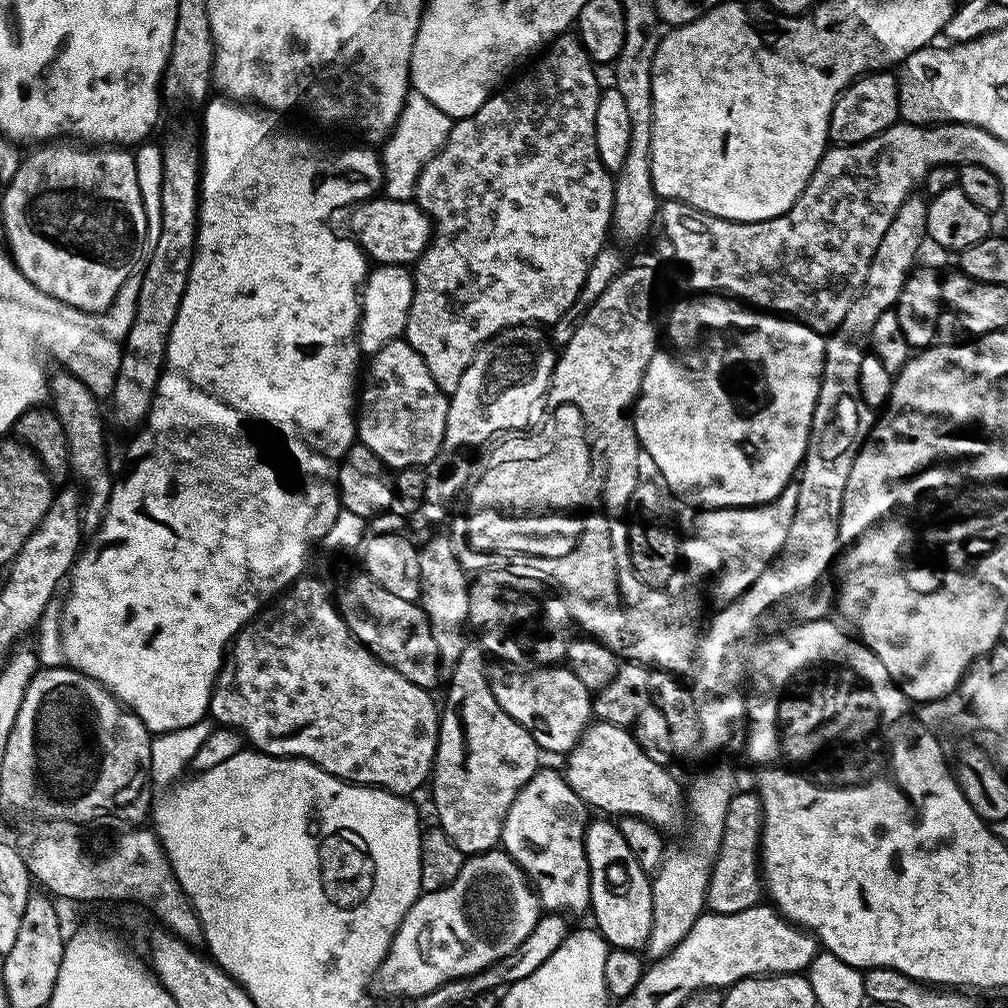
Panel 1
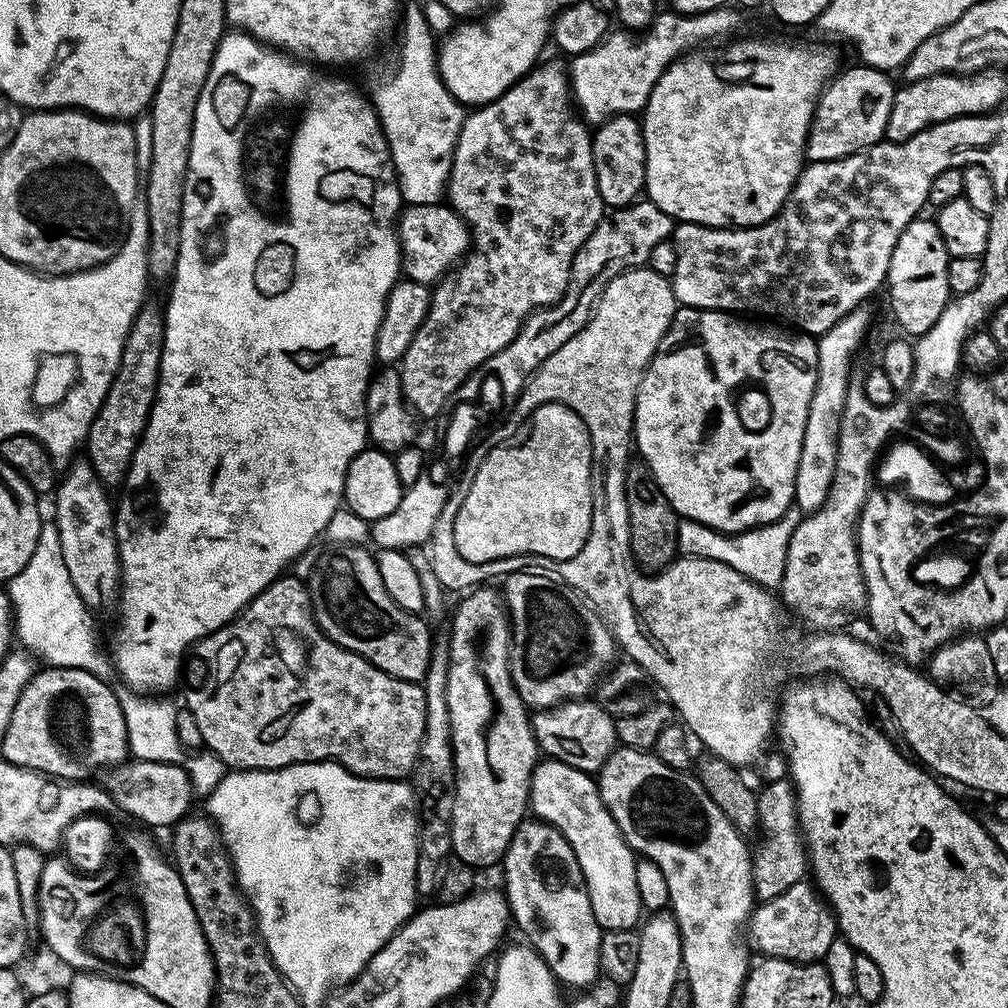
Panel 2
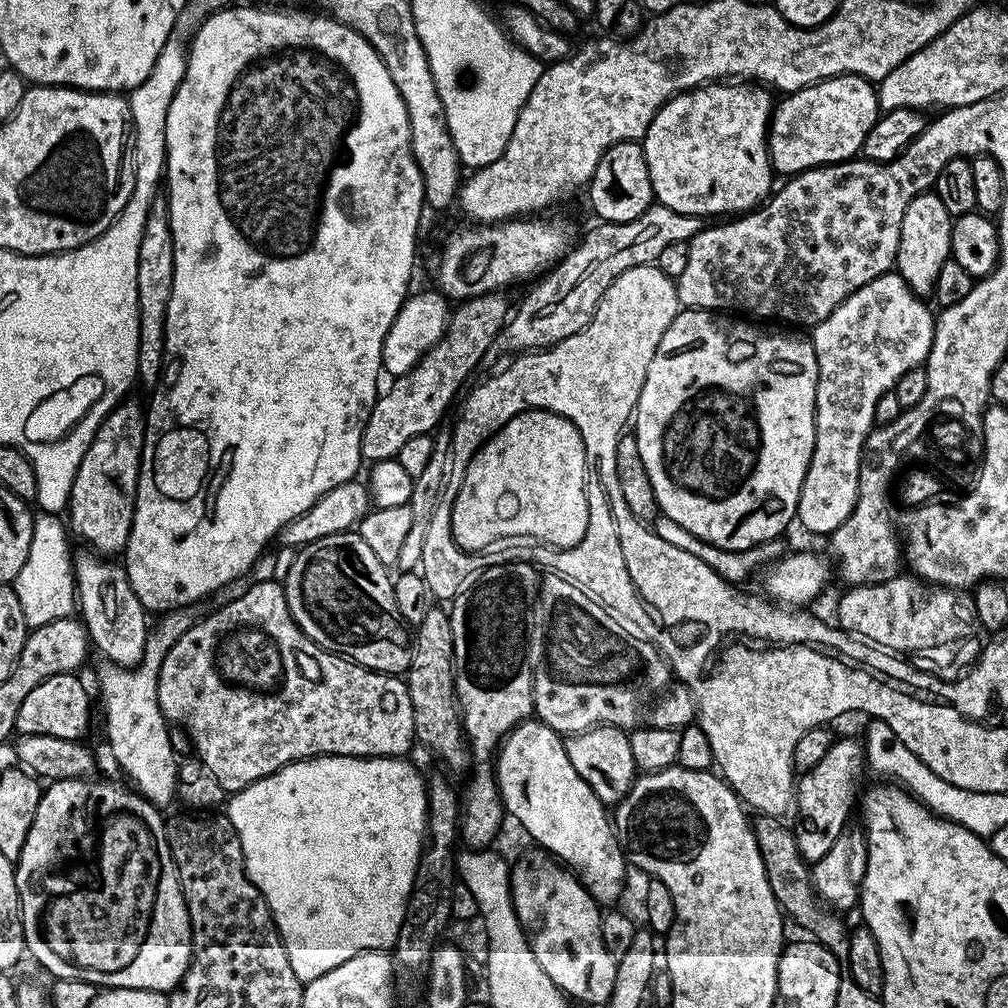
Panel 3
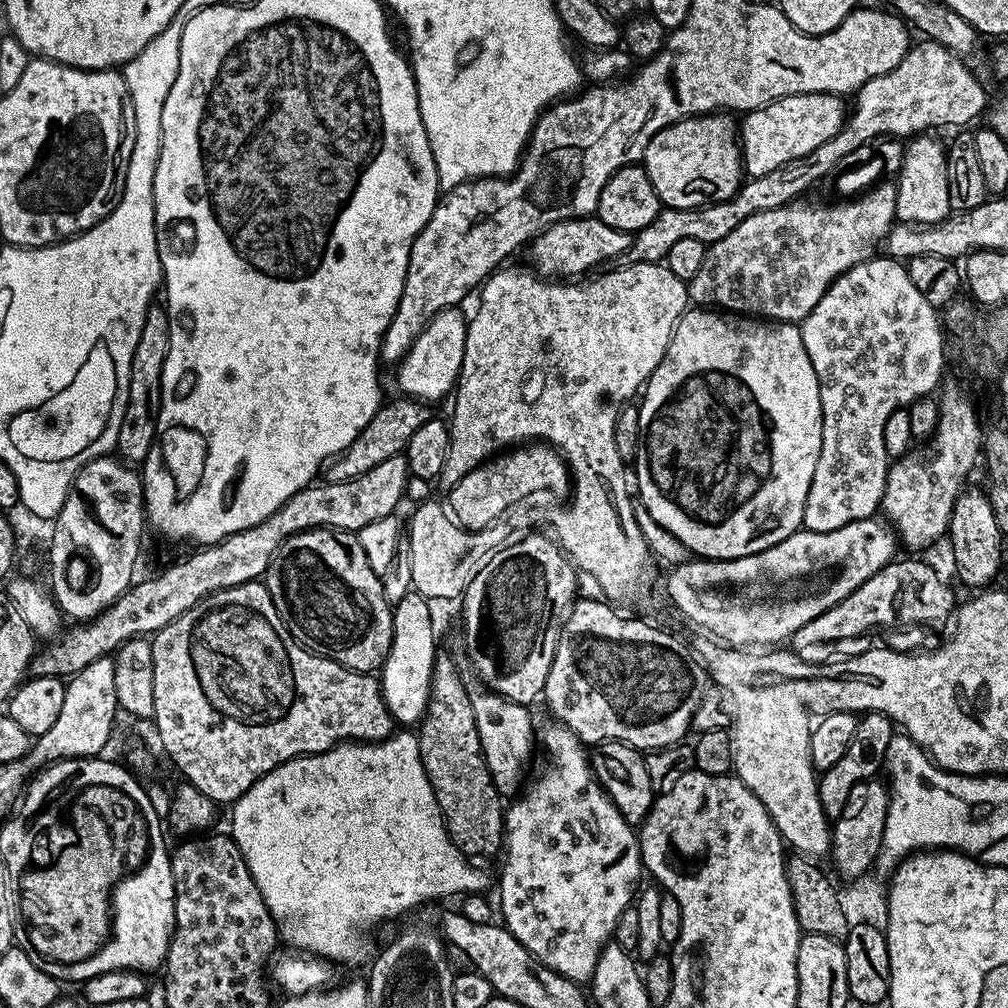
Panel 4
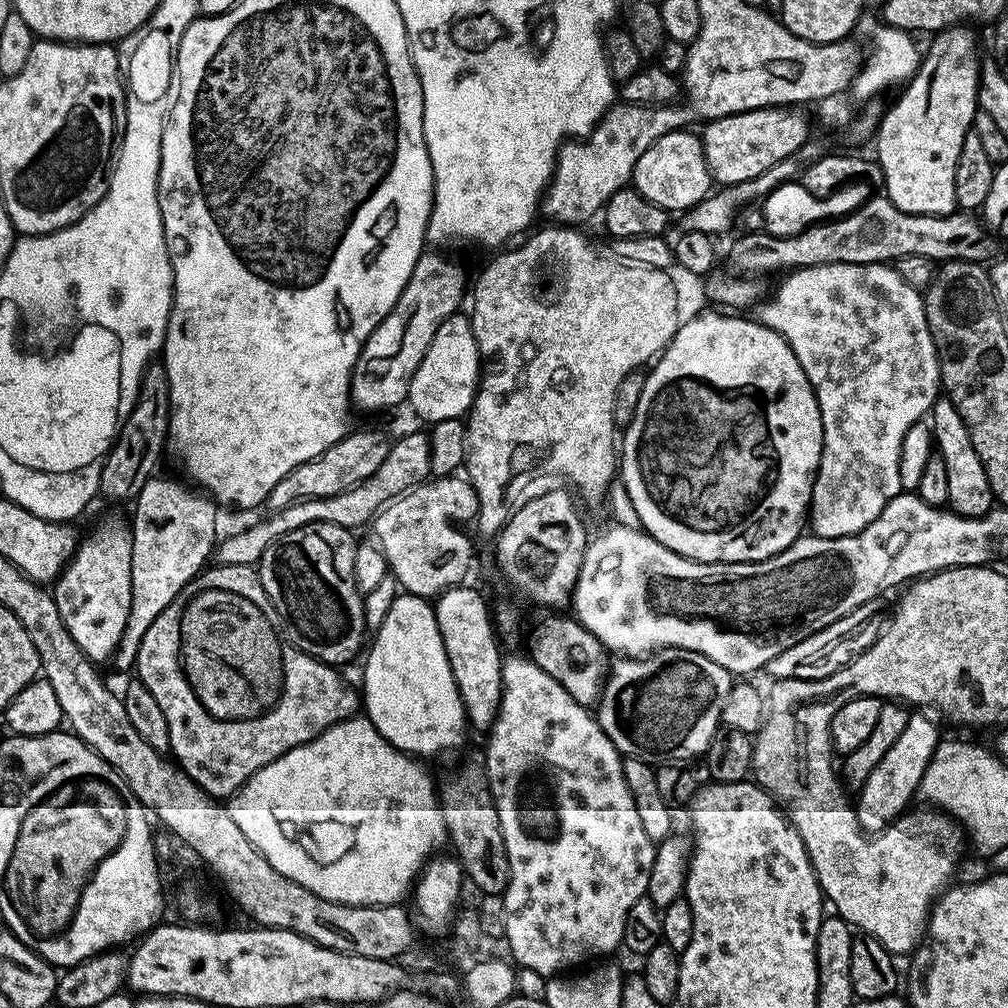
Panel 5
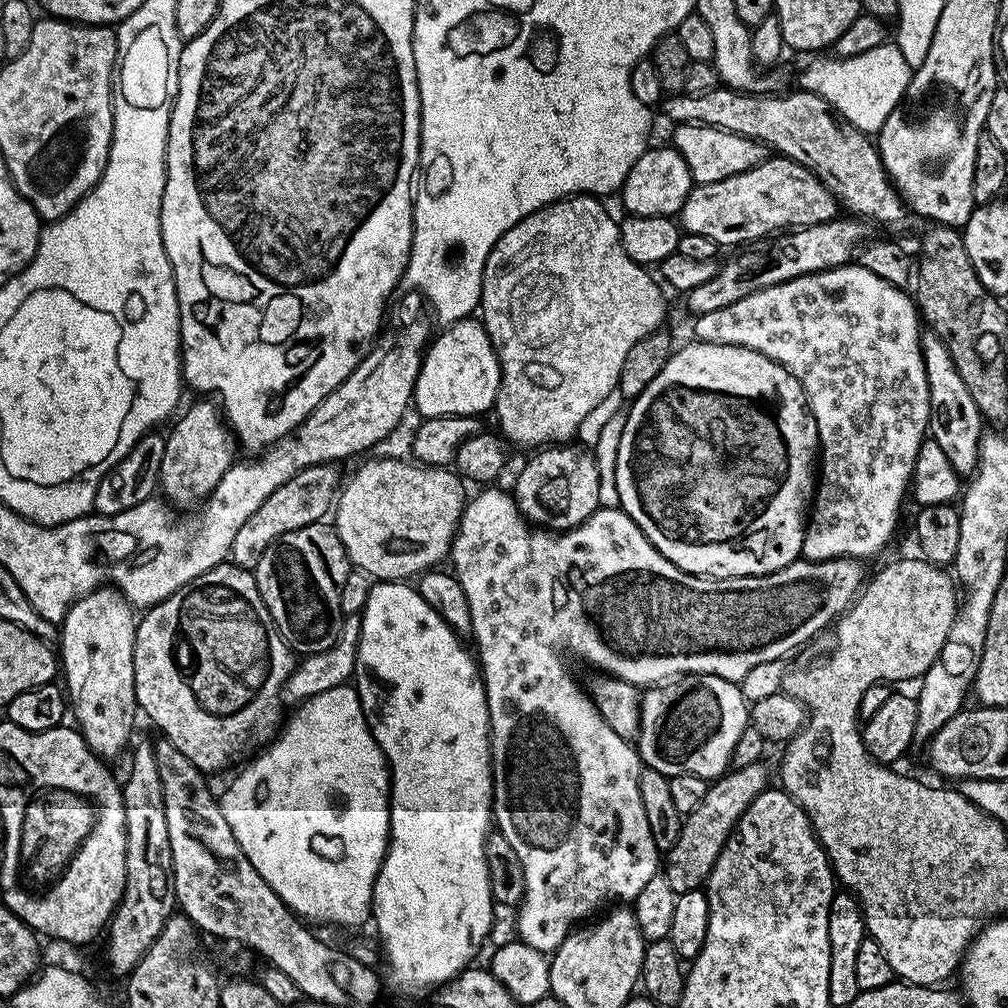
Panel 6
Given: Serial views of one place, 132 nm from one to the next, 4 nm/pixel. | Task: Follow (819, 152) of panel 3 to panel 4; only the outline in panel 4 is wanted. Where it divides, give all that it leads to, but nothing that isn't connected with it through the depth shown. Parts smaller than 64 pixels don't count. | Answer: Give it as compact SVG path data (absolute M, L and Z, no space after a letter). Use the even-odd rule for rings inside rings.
M807 92L806 94L783 96L780 100L775 100L747 113L738 124L740 158L744 162L745 173L749 177L770 174L770 170L778 170L778 166L782 166L786 162L794 162L794 158L802 158L806 154L810 154L810 150L818 150L818 146L822 146L822 142L830 142L830 138L834 138L834 134L838 134L838 130L842 130L846 119L846 104L844 108L844 104L840 100L843 99L839 95L830 92Z

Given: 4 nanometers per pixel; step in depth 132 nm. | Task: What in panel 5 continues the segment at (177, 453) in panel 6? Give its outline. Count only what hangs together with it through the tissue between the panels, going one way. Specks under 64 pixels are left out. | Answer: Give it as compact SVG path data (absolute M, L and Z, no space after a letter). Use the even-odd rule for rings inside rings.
M160 475L147 480L134 501L136 513L130 523L130 614L114 653L114 665L120 672L131 673L135 669L136 655L142 646L142 638L146 638L146 630L150 630L154 618L178 598L180 591L204 571L218 543L218 508L212 497L189 486L183 479L167 480Z

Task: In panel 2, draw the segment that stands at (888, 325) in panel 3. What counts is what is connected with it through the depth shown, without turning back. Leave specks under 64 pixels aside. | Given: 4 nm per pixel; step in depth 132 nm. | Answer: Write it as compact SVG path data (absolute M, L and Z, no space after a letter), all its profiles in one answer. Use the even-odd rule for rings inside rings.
M867 307L855 308L846 318L842 318L824 335L819 337L818 366L816 367L816 385L814 394L810 398L810 410L806 418L806 430L802 434L802 454L798 458L798 474L796 475L795 507L801 513L817 512L826 502L828 496L833 495L834 466L838 466L838 436L842 426L842 414L846 406L848 385L853 379L852 359L868 332L868 323L872 316Z

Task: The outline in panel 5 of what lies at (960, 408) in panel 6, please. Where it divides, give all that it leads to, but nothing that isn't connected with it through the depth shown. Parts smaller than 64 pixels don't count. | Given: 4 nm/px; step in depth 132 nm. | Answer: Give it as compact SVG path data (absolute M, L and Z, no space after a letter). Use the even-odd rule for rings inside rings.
M940 398L932 405L930 423L935 451L946 462L946 479L950 485L947 507L959 516L985 516L994 507L994 497L982 458L978 458L978 450L970 442L970 430L966 430L962 414L958 414L954 402Z

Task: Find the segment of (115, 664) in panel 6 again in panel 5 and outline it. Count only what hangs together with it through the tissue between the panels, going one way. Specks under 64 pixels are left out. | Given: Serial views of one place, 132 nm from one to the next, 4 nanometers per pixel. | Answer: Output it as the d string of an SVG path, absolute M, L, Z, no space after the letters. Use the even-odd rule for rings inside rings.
M112 520L77 543L76 553L54 581L58 614L62 614L66 630L70 630L70 638L78 642L86 658L97 666L103 665L103 660L113 659L122 630L126 630L126 618L130 614L131 557L131 531Z

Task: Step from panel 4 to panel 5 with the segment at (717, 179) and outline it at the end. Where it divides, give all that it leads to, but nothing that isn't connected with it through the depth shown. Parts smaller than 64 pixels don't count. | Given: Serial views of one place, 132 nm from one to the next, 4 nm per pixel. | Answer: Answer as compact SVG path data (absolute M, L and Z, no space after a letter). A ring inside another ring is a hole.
M692 130L662 134L662 138L655 140L650 150L646 150L642 158L638 158L638 166L634 166L631 183L636 191L665 212L687 212L714 188L712 172L708 168L708 159L704 153L703 139L697 133L695 136Z

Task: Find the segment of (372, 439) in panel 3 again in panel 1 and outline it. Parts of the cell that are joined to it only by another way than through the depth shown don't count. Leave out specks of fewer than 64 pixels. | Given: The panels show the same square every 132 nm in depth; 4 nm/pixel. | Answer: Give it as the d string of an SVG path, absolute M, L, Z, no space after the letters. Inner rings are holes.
M565 34L557 36L539 60L540 65L533 72L526 73L517 84L509 83L501 87L477 112L464 120L455 121L442 150L438 150L438 154L434 154L434 158L426 162L422 174L416 177L414 200L432 221L432 242L414 265L416 293L410 306L404 336L408 344L414 346L414 350L418 350L422 362L426 362L430 378L445 394L451 394L457 389L459 379L470 366L472 359L493 336L507 332L517 324L540 326L555 324L578 298L594 258L606 247L607 240L604 239L609 239L610 236L614 176L602 166L594 138L594 114L598 114L598 98L602 91L602 83L600 84L599 78L596 77L597 69L594 67L592 55L584 47L579 35Z

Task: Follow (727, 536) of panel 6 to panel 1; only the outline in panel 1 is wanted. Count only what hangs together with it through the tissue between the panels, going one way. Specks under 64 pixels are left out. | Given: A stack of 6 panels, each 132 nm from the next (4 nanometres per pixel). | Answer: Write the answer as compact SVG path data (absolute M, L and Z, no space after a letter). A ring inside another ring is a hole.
M692 294L689 300L684 300L681 304L676 304L672 308L672 313L668 316L668 328L666 324L666 340L668 336L668 352L658 350L650 358L650 362L644 371L642 378L642 394L637 396L634 405L634 423L636 425L636 437L640 439L640 446L645 457L652 459L654 467L660 471L659 479L662 481L663 487L669 493L677 492L684 500L689 500L689 505L701 508L753 508L756 504L769 504L774 498L778 498L778 494L782 494L782 490L787 484L793 483L794 477L797 475L798 469L804 462L804 455L808 449L808 435L812 429L812 415L814 414L814 406L818 402L818 390L820 389L820 379L822 378L822 370L824 369L824 342L825 337L821 333L815 332L813 328L808 328L799 320L785 318L780 314L773 314L767 310L757 310L727 294Z

